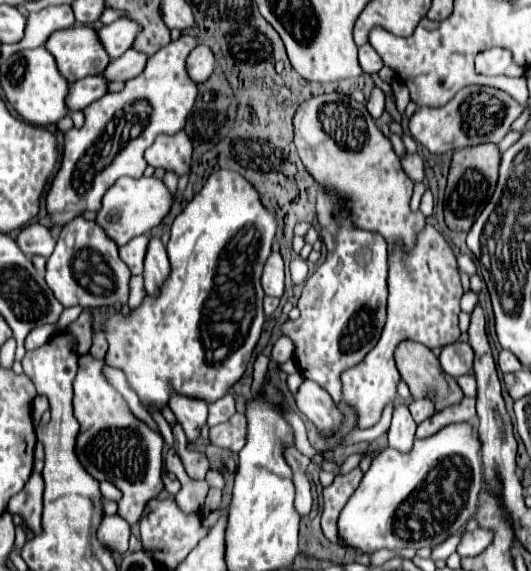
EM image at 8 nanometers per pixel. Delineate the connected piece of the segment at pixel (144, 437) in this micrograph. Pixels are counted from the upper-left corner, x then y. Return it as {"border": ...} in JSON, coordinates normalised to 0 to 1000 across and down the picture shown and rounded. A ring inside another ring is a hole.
{"border":[[[154,622],[147,632],[147,657],[139,664],[139,730],[151,741],[143,797],[177,839],[211,842],[230,860],[222,902],[245,919],[256,919],[267,909],[271,884],[309,856],[301,835],[309,772],[275,741],[249,727],[234,695],[200,671],[192,643],[196,629],[177,629],[173,622]]]}

